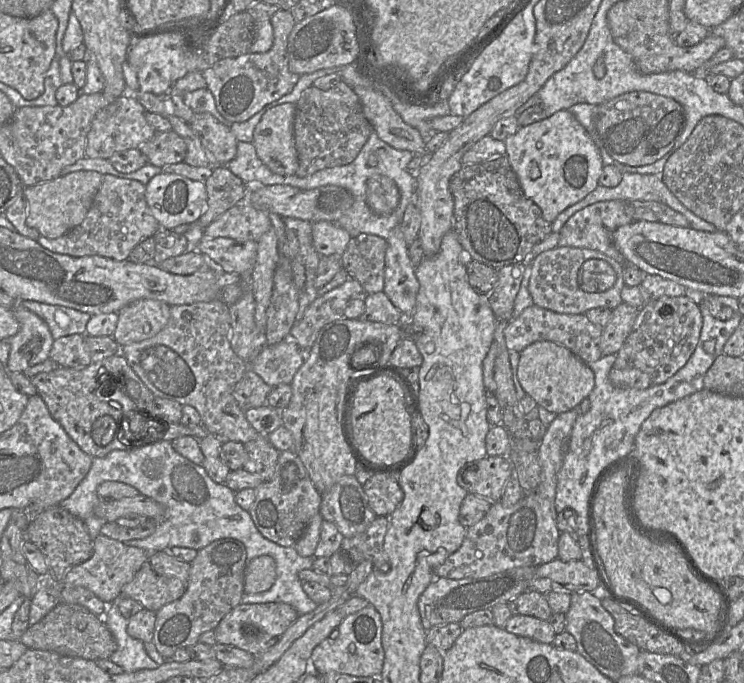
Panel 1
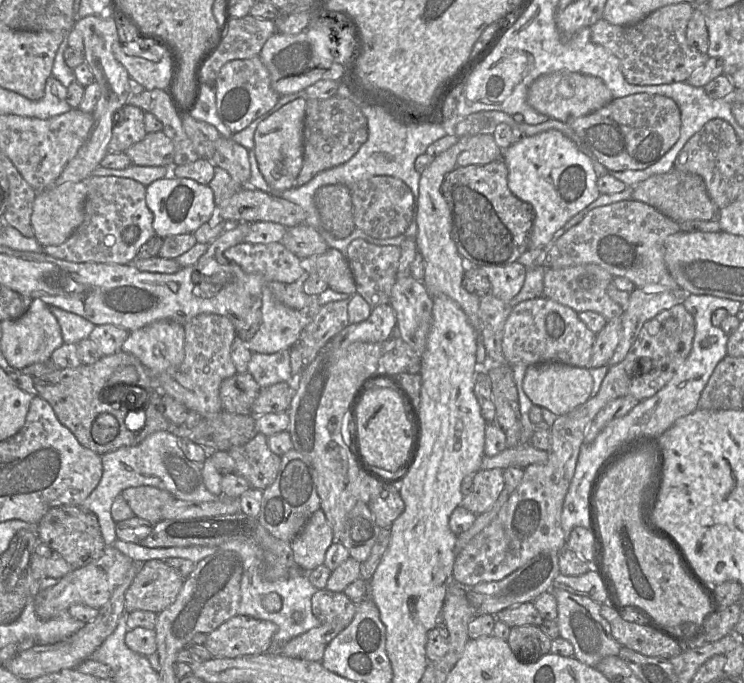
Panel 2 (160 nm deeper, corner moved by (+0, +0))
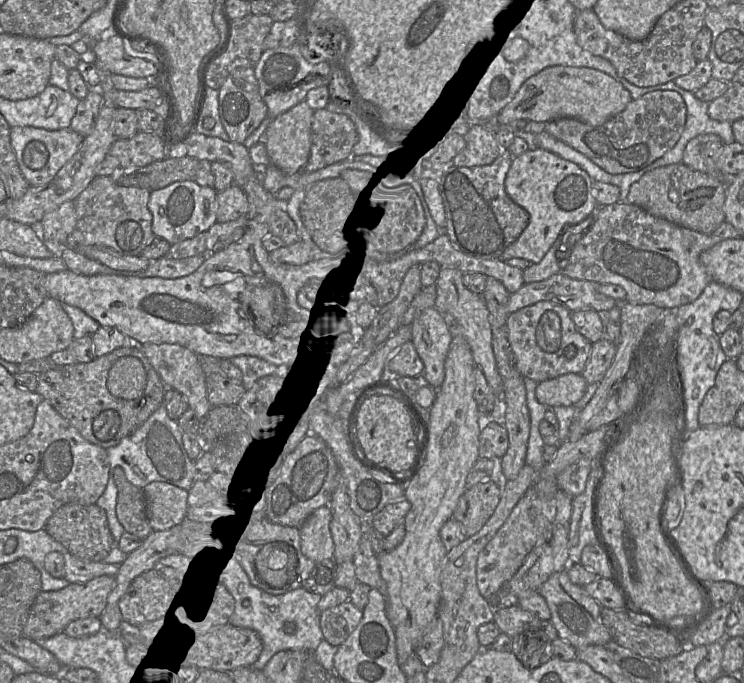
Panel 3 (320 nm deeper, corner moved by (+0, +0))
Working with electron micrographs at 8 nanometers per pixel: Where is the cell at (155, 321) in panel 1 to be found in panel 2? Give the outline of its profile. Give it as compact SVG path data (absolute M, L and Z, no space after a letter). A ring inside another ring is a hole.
M161 320L130 331L121 351L136 356L153 376L175 369L185 357L183 325Z

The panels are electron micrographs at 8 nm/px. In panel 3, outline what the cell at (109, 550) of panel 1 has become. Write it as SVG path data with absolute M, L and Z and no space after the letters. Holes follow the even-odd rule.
M102 575L83 583L69 583L60 590L41 591L29 611L23 636L36 641L63 632L67 625L74 620L100 617L115 584L115 576Z

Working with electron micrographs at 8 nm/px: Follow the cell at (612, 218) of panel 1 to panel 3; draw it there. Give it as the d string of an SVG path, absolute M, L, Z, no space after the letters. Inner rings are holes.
M628 202L598 206L594 221L584 236L567 251L557 250L560 274L599 284L615 284L626 291L626 301L632 304L654 304L661 308L679 307L695 301L712 281L700 261L703 252L720 239L656 217Z

